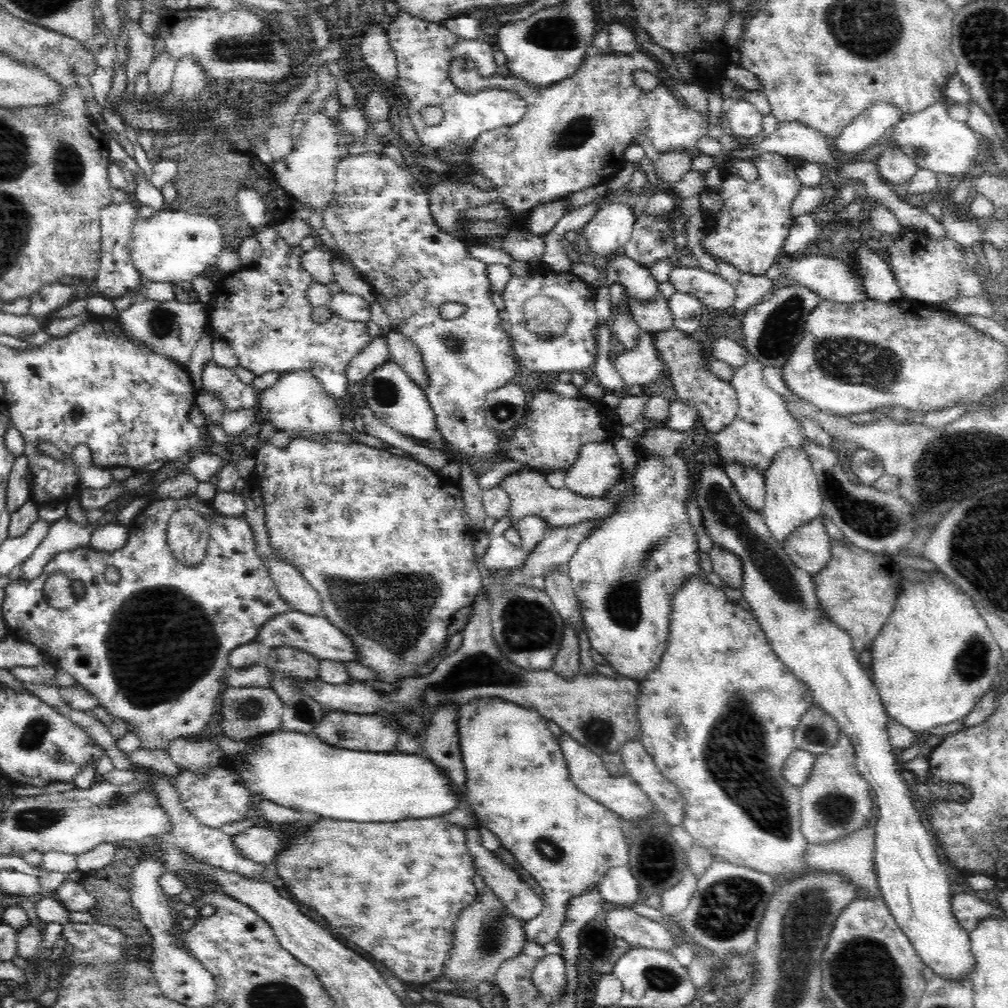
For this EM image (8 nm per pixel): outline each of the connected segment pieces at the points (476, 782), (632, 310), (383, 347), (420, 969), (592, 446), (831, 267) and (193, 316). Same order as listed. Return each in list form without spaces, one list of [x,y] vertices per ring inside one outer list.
[[[476,697],[468,704],[459,707],[458,712],[458,735],[460,735],[460,750],[462,753],[462,760],[466,772],[466,801],[469,806],[474,809],[474,815],[477,819],[490,831],[494,833],[502,847],[509,850],[518,861],[521,870],[531,874],[532,878],[538,882],[538,886],[542,888],[542,903],[544,903],[544,912],[538,916],[526,921],[524,926],[524,933],[526,937],[532,942],[544,946],[548,942],[557,938],[558,931],[562,928],[563,920],[566,917],[567,904],[571,899],[581,895],[584,891],[589,891],[594,885],[598,884],[605,872],[615,866],[626,866],[629,861],[628,846],[622,833],[622,825],[618,815],[614,812],[608,811],[606,807],[602,807],[600,803],[590,799],[586,794],[580,792],[570,779],[569,770],[560,748],[558,738],[546,727],[547,720],[542,718],[542,715],[534,709],[523,707],[522,705],[502,700],[498,697]]]
[[[664,297],[654,298],[652,302],[639,302],[630,299],[625,304],[625,308],[642,331],[658,333],[676,330],[674,317],[672,317],[670,307],[668,307],[668,300],[665,300]]]
[[[384,336],[374,337],[372,342],[361,350],[348,364],[348,382],[352,386],[354,382],[361,382],[370,376],[376,368],[383,366],[390,361],[390,350],[387,345],[387,338]]]
[[[430,816],[430,818],[414,818],[397,820],[394,822],[354,822],[353,820],[334,820],[326,817],[318,817],[312,824],[312,828],[306,834],[294,836],[288,848],[282,849],[274,859],[277,866],[275,872],[284,881],[286,894],[292,894],[294,901],[304,904],[318,913],[324,920],[327,930],[337,936],[346,945],[354,944],[358,950],[366,952],[366,958],[374,958],[375,962],[381,962],[391,971],[396,978],[400,978],[406,984],[428,983],[439,976],[443,969],[445,960],[453,947],[453,930],[455,920],[462,914],[466,906],[470,906],[476,900],[477,890],[474,887],[475,866],[472,855],[468,851],[466,843],[466,829],[454,823],[446,821],[441,816]]]
[[[611,441],[584,444],[580,448],[576,462],[566,471],[565,486],[572,492],[586,498],[602,498],[618,482],[618,478],[623,471],[621,458]]]
[[[781,253],[775,260],[779,265],[781,283],[792,286],[806,286],[818,294],[822,301],[832,303],[856,303],[867,300],[863,278],[842,259],[821,257],[818,255],[790,255]]]
[[[143,300],[124,310],[117,320],[128,338],[146,344],[151,352],[186,366],[189,364],[196,343],[201,340],[203,327],[209,322],[209,309],[198,301],[188,304],[176,300],[170,302]]]

